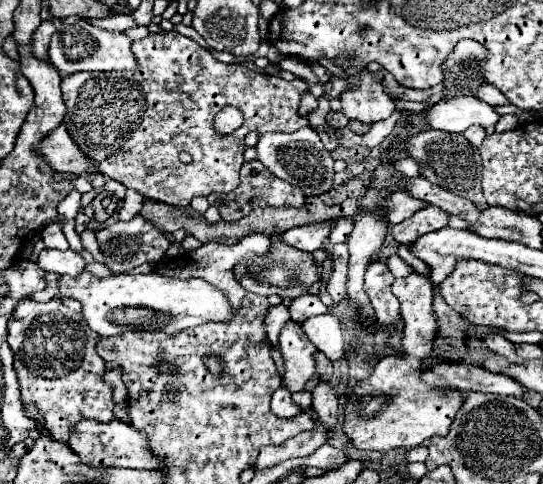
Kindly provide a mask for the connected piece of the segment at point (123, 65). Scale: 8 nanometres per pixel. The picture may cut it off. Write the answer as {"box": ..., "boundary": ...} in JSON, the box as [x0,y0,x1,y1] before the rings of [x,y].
{"box":[47,16,137,76],"boundary":[[[77,16],[55,20],[55,28],[57,32],[51,36],[47,58],[63,76],[83,70],[99,70],[99,72],[133,70],[137,66],[137,60],[131,52],[131,40],[129,36],[125,36],[125,32],[117,32],[117,30],[107,32],[87,24],[83,18]]]}

